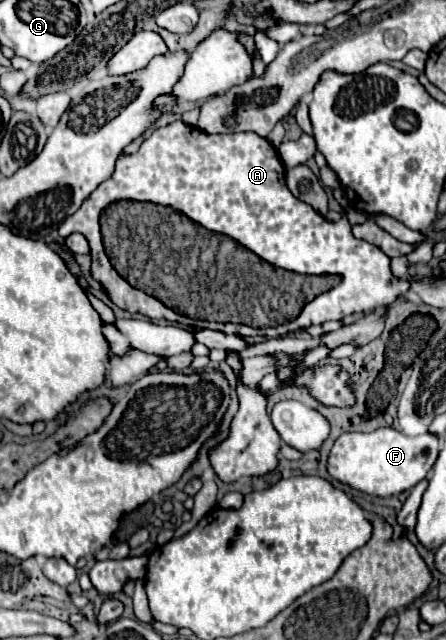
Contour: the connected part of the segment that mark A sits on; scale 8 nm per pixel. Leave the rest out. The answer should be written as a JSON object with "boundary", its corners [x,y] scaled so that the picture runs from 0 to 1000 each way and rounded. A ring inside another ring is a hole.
{"boundary":[[[390,189],[372,198],[350,202],[309,233],[309,239],[300,242],[269,242],[260,252],[260,267],[256,273],[233,283],[193,314],[188,320],[157,336],[130,358],[135,367],[152,370],[161,364],[184,364],[197,380],[202,380],[202,395],[206,395],[206,433],[238,452],[247,470],[256,477],[265,477],[269,483],[283,483],[291,489],[314,489],[341,498],[377,498],[390,505],[404,505],[413,511],[439,511],[439,514],[489,514],[502,520],[525,520],[525,523],[543,523],[543,527],[599,527],[621,528],[677,514],[677,511],[695,511],[695,508],[713,508],[726,502],[744,502],[744,498],[771,498],[789,489],[807,489],[807,486],[830,486],[843,480],[865,480],[870,473],[879,473],[888,464],[901,464],[915,458],[915,439],[910,436],[883,436],[879,423],[874,423],[874,405],[839,383],[798,373],[789,367],[789,355],[780,348],[776,339],[767,339],[758,348],[731,345],[717,333],[709,333],[695,320],[677,317],[673,311],[664,311],[650,295],[641,292],[637,283],[637,258],[623,245],[623,236],[614,239],[614,227],[601,223],[601,217],[574,211],[574,208],[511,208],[511,211],[466,211],[439,198],[426,198],[408,189]],[[260,314],[332,314],[332,317],[350,317],[350,320],[377,320],[390,323],[399,330],[408,330],[413,336],[422,336],[430,345],[448,348],[453,355],[471,358],[471,361],[489,361],[502,364],[511,370],[520,370],[525,377],[534,377],[538,383],[547,383],[552,389],[561,389],[565,395],[574,395],[578,402],[587,402],[592,408],[601,408],[605,414],[619,417],[637,417],[646,423],[659,427],[691,427],[691,430],[758,430],[762,442],[753,448],[744,448],[731,458],[717,458],[700,473],[688,473],[673,492],[646,505],[623,508],[619,511],[596,511],[592,514],[556,511],[556,508],[525,508],[525,505],[466,505],[466,502],[439,502],[426,495],[413,495],[404,489],[390,489],[386,483],[377,483],[363,470],[354,470],[350,464],[296,448],[283,436],[274,436],[260,420],[251,417],[251,411],[242,408],[238,395],[233,395],[233,383],[229,383],[229,367],[224,367],[224,336],[229,330]]]}

